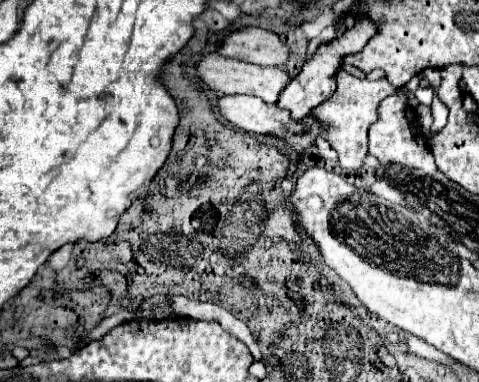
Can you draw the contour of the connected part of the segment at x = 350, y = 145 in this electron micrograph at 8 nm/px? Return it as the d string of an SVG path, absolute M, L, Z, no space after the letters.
M340 70L338 72L338 94L334 94L330 100L326 100L324 104L312 110L312 118L318 122L324 140L328 140L330 146L336 150L338 162L342 168L356 170L362 166L368 154L368 128L378 118L380 102L392 92L396 92L396 88L386 78L370 82L370 80L354 78L346 74L344 70Z

